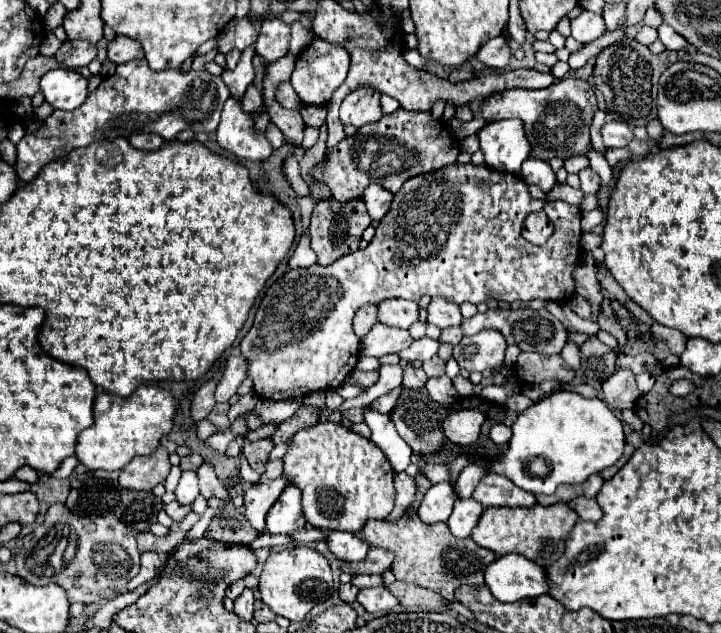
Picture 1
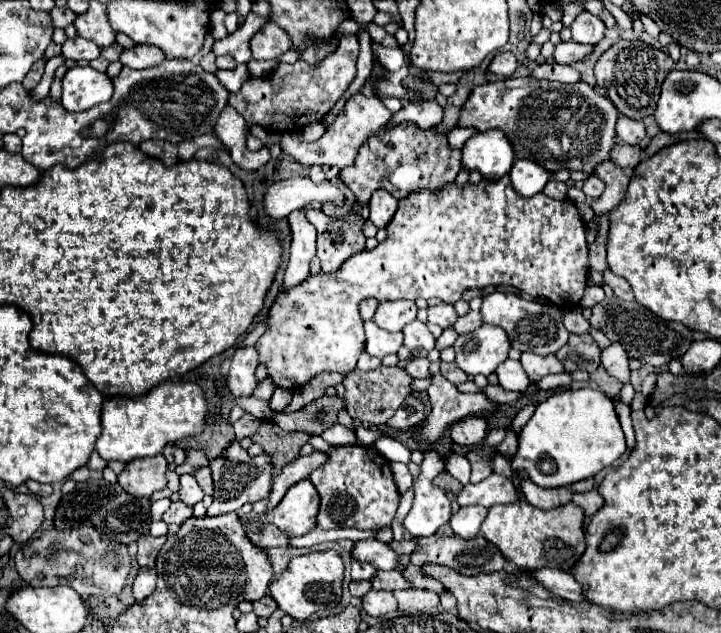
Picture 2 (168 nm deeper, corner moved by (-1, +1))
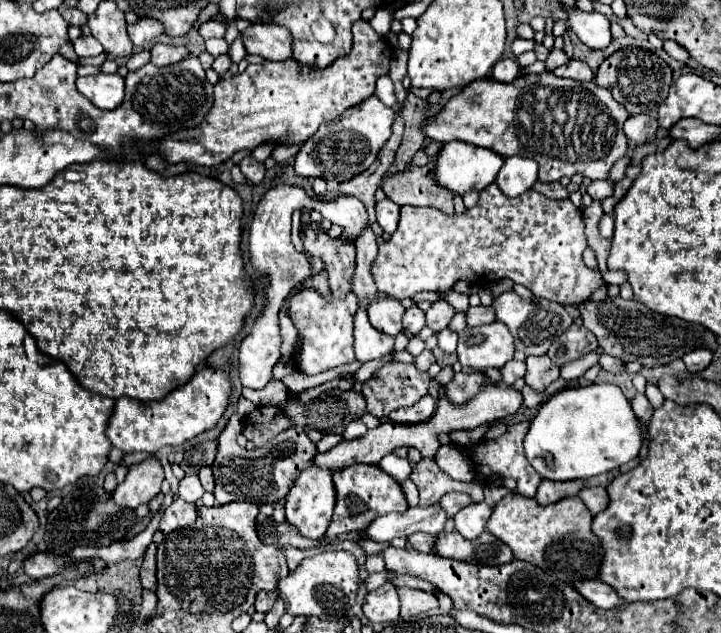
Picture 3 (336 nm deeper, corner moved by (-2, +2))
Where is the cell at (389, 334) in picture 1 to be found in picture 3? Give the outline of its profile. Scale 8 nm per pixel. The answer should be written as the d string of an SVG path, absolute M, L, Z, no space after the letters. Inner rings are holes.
M358 307L354 317L354 349L356 359L362 363L382 359L384 355L394 351L394 337L382 335L378 329L374 329L364 307Z

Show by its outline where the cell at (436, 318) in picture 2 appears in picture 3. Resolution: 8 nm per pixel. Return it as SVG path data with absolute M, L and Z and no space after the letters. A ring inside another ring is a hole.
M440 299L438 303L432 303L430 309L426 311L426 325L438 333L438 331L446 329L446 325L452 321L454 313L456 313L454 307L448 305L444 299Z

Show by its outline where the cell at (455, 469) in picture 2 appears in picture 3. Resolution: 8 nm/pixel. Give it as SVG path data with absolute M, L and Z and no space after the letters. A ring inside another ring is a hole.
M442 445L438 453L434 455L438 467L448 473L456 481L472 481L474 477L474 467L472 459L464 455L464 451L456 445Z

